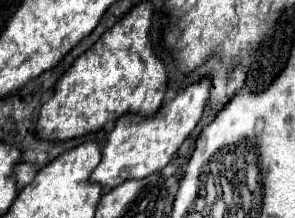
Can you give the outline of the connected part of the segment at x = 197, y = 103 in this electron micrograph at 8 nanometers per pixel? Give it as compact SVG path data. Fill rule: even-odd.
M209 79L189 85L171 103L161 107L153 117L143 119L137 115L127 115L117 119L113 131L107 135L103 143L101 163L95 167L91 175L91 183L97 183L105 191L109 191L125 183L127 179L139 179L161 171L173 159L181 143L189 137L189 133L199 123L209 99L209 87L211 87Z

